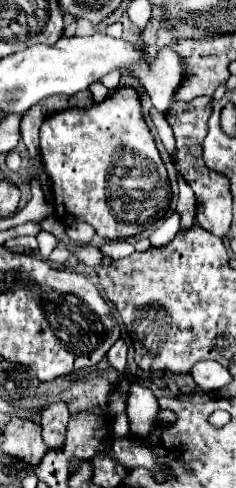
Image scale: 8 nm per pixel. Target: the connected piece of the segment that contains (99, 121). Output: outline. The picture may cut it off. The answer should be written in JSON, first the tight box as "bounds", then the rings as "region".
{"bounds":[40,87,164,241],"region":[[[118,87],[110,97],[90,107],[64,109],[48,115],[40,127],[40,157],[50,179],[56,217],[74,217],[78,221],[90,223],[106,241],[140,235],[154,223],[154,219],[148,217],[146,209],[128,209],[128,203],[136,197],[148,197],[144,195],[144,191],[140,191],[142,185],[138,183],[138,177],[148,173],[158,173],[158,177],[164,177],[164,163],[156,149],[150,127],[146,125],[146,119],[142,115],[140,93],[134,87]]]}

